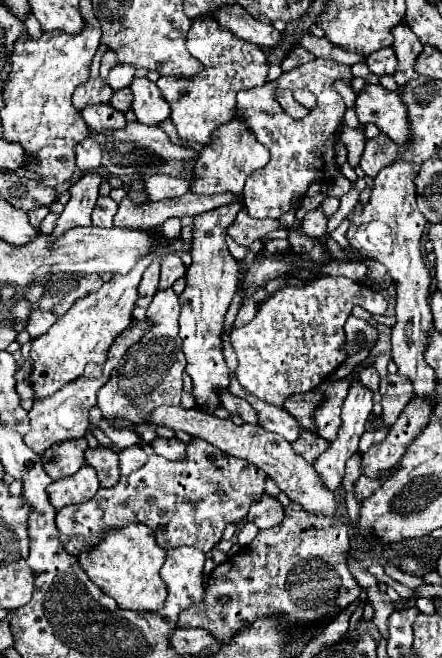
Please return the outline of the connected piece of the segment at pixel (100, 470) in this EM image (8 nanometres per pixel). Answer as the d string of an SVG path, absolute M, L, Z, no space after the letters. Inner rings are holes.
M88 448L86 450L86 462L92 466L98 474L102 488L112 488L120 480L120 468L118 468L118 454L108 448Z

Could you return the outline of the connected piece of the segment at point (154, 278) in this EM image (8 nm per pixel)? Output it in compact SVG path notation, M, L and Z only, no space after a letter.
M154 260L142 276L142 282L138 286L138 294L140 296L154 296L156 288L158 288L158 278L160 278L160 262Z

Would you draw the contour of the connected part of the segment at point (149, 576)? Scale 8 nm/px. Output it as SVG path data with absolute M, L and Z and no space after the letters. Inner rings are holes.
M130 524L120 530L114 530L102 538L100 544L94 546L90 554L82 554L80 566L88 574L88 578L102 588L104 594L112 596L116 604L124 610L134 612L156 612L164 608L168 590L166 582L160 578L160 568L166 558L166 550L158 546L152 530L144 524Z

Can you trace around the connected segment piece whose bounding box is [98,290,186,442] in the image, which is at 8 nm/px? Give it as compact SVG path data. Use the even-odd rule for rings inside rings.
M174 290L158 292L146 312L146 320L152 322L152 330L140 338L138 346L128 348L124 360L120 360L120 364L112 370L110 382L98 390L98 408L102 410L102 418L130 422L132 430L146 442L156 438L156 430L150 424L152 410L162 404L180 404L186 358L178 336L178 316L180 302Z

